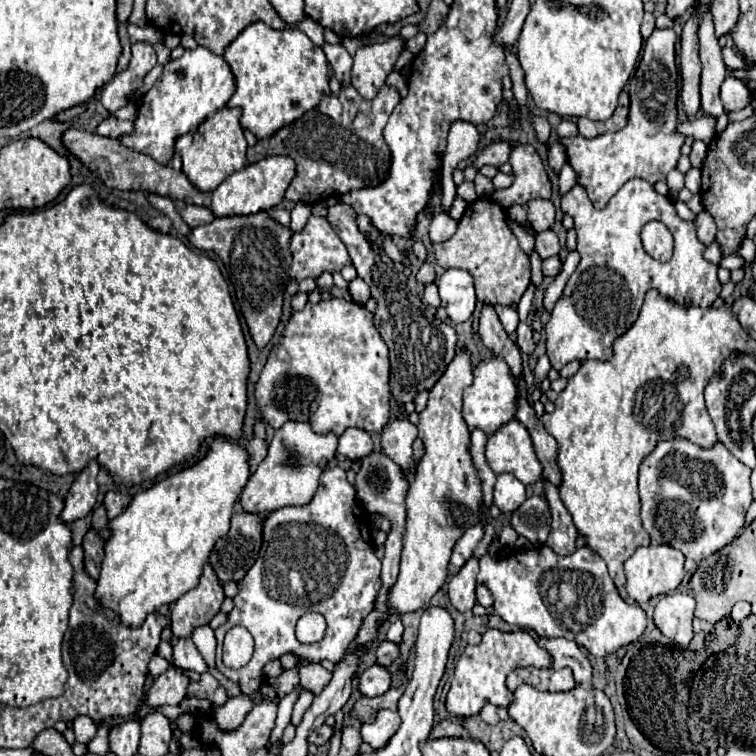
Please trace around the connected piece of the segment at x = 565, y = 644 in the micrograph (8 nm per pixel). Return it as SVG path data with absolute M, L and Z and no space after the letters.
M550 638L546 642L546 650L552 654L554 670L570 668L576 684L588 684L592 680L592 664L586 654L578 648L576 642L564 638Z

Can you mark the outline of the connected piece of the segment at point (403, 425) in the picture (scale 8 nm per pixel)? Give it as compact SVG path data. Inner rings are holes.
M392 418L382 430L382 440L380 440L382 454L390 456L398 466L410 468L410 466L414 466L412 442L416 438L418 438L418 428L414 424L410 424L408 418L404 418L404 420Z

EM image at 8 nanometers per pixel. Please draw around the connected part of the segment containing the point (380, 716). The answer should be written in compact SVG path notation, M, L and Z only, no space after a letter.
M378 710L374 722L364 722L360 732L362 732L362 740L366 744L370 744L372 748L382 748L390 736L396 732L396 728L400 726L400 716L398 712L392 710Z

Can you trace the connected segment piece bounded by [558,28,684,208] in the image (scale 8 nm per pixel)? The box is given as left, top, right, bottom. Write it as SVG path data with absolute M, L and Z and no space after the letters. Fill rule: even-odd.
M672 28L654 30L652 36L644 42L640 64L636 68L636 74L628 82L630 116L628 124L622 130L590 140L584 136L558 138L558 142L564 146L568 164L576 172L578 184L586 188L588 197L596 208L604 208L630 178L638 176L656 184L660 180L666 180L666 174L678 164L684 136L676 130L678 72L674 64L674 44L676 34Z

